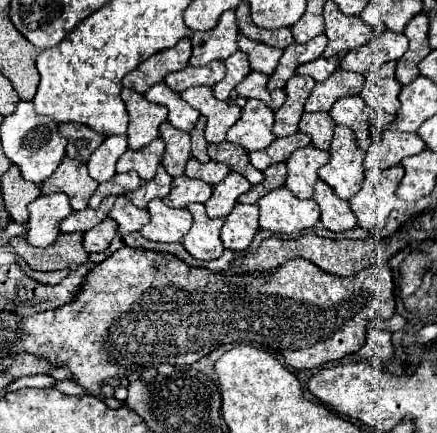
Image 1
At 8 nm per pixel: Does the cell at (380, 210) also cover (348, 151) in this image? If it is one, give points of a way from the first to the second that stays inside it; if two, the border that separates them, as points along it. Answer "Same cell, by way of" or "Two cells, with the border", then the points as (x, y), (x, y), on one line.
Two cells, with the border (348, 200), (361, 189), (363, 181), (365, 181), (365, 171), (371, 171), (371, 175), (375, 175), (375, 173), (385, 171), (385, 169)

